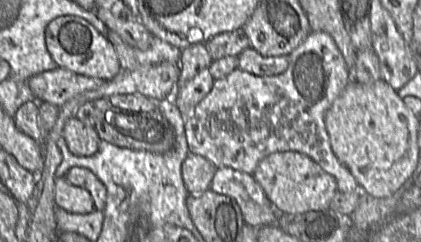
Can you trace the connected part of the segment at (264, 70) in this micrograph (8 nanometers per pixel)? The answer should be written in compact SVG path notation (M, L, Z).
M253 48L238 55L238 68L256 76L275 76L285 72L289 56L264 57Z

